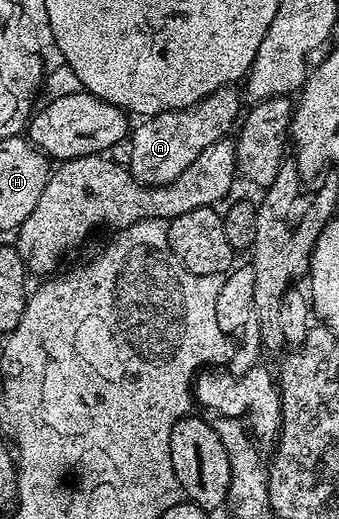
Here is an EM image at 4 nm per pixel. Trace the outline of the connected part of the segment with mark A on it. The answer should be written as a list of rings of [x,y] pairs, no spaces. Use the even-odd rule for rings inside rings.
[[[225,87],[185,109],[143,118],[139,122],[140,126],[137,129],[135,126],[130,133],[132,150],[128,153],[126,165],[132,171],[132,178],[150,186],[168,185],[178,179],[178,175],[182,175],[182,171],[186,171],[186,167],[190,167],[190,163],[194,163],[194,159],[198,159],[206,147],[218,143],[233,132],[242,117],[242,93],[238,90],[236,87]]]

